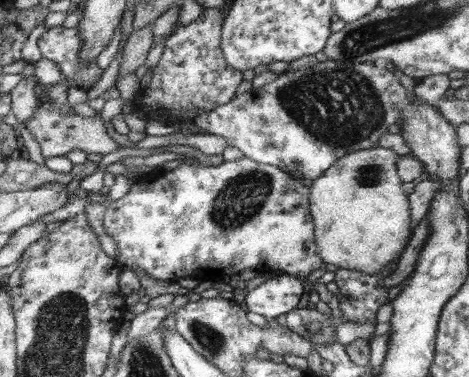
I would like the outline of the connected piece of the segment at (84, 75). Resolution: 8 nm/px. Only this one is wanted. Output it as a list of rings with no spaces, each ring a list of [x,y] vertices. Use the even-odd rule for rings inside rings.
[[[53,27],[38,39],[42,57],[55,62],[63,72],[64,81],[88,91],[96,83],[103,70],[95,61],[82,61],[81,32],[76,28]]]

